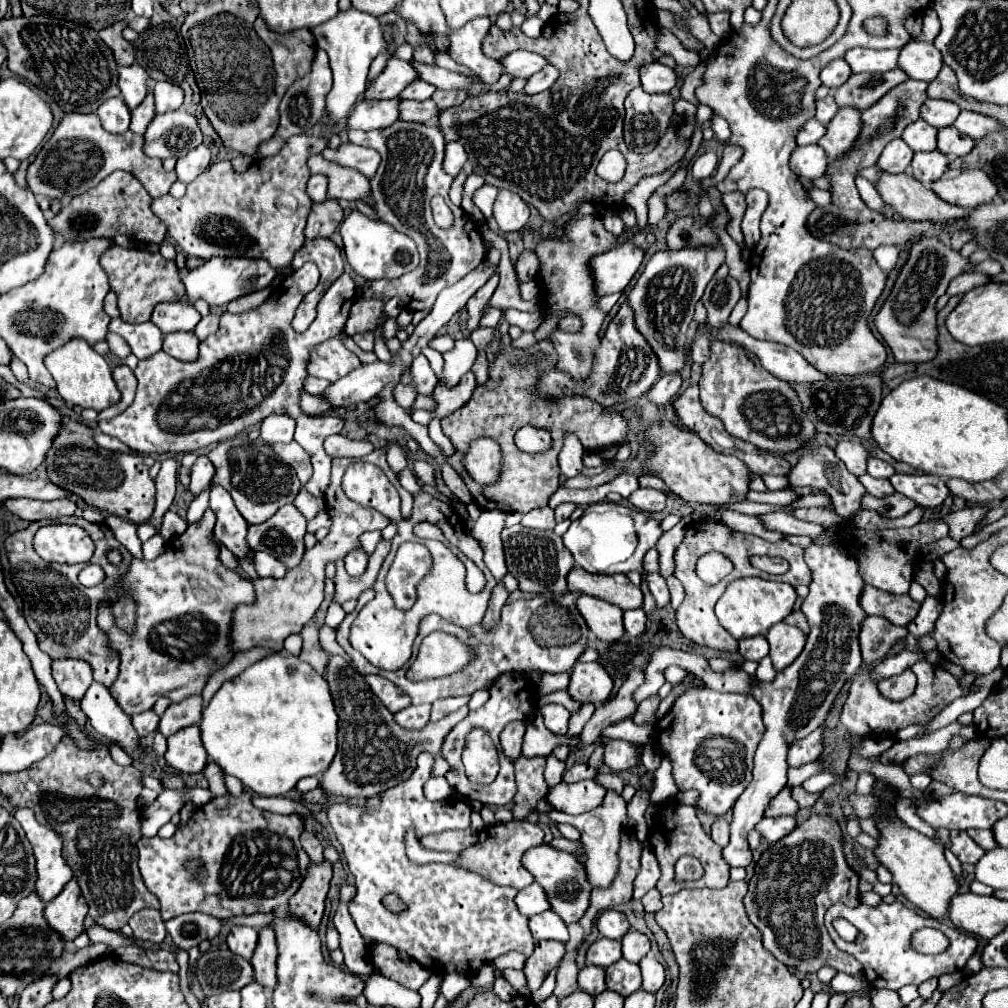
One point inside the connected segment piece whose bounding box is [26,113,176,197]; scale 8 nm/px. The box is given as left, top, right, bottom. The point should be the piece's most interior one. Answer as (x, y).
(80, 154)

